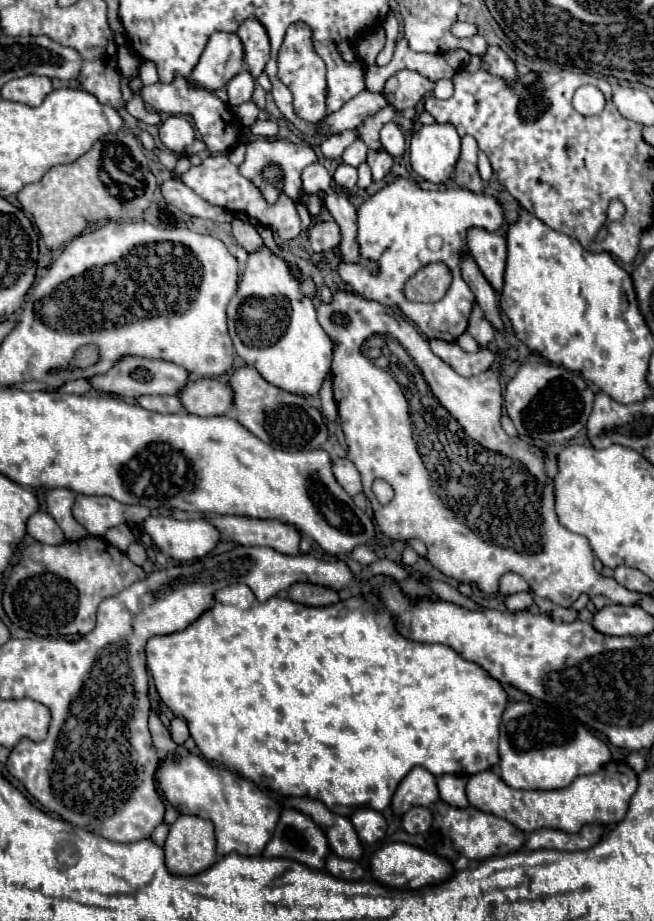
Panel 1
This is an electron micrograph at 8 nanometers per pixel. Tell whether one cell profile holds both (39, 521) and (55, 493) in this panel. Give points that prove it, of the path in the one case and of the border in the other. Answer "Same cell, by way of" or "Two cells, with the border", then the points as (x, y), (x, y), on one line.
Two cells, with the border (43, 507), (58, 523), (67, 539)

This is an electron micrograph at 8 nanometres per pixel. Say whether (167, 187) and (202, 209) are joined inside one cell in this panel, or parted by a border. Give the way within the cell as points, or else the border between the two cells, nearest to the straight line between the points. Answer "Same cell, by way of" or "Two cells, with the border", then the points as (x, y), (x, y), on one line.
Same cell, by way of (180, 187)

